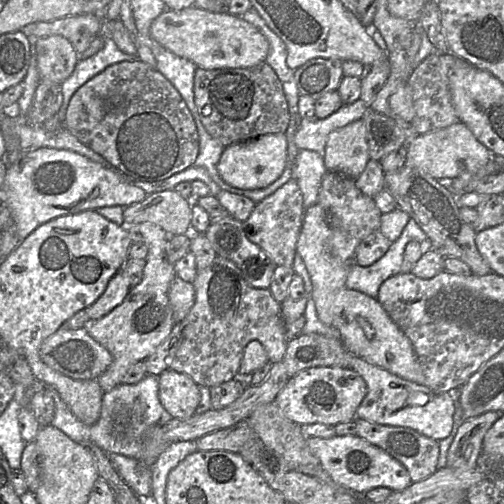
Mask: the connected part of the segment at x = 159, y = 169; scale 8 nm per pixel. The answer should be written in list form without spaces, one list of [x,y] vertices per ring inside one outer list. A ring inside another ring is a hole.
[[[139,59],[111,65],[80,87],[70,100],[64,127],[120,174],[136,181],[165,180],[193,166],[199,153],[196,123],[184,99],[163,74]]]

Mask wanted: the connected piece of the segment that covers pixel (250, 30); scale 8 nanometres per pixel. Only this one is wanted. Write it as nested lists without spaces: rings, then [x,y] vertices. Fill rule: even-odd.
[[[195,5],[182,10],[167,8],[151,23],[150,34],[167,50],[192,61],[197,67],[206,70],[253,67],[264,62],[269,51],[269,43],[265,36],[242,17],[228,12],[210,12]]]

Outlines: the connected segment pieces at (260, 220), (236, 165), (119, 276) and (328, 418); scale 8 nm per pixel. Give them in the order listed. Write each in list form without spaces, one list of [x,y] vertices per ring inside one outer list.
[[[291,178],[273,194],[255,205],[249,218],[243,222],[246,236],[251,242],[258,245],[276,266],[288,266],[292,268],[297,249],[297,241],[302,228],[303,215],[303,195],[296,180]]]
[[[285,133],[266,134],[226,147],[220,157],[217,169],[222,179],[235,188],[262,189],[282,175],[287,166],[287,152],[288,141]]]
[[[121,270],[109,281],[108,286],[99,299],[89,306],[87,313],[91,322],[97,321],[124,301],[131,289],[129,280],[122,274]]]
[[[312,367],[289,378],[274,403],[287,419],[298,425],[321,423],[336,426],[356,418],[356,410],[366,393],[364,379],[350,368]]]

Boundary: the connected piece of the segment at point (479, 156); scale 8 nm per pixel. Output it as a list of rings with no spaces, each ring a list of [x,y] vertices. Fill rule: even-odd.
[[[463,122],[418,135],[406,145],[405,165],[417,168],[440,181],[458,177],[462,172],[478,173],[492,159],[491,152],[477,140]]]

